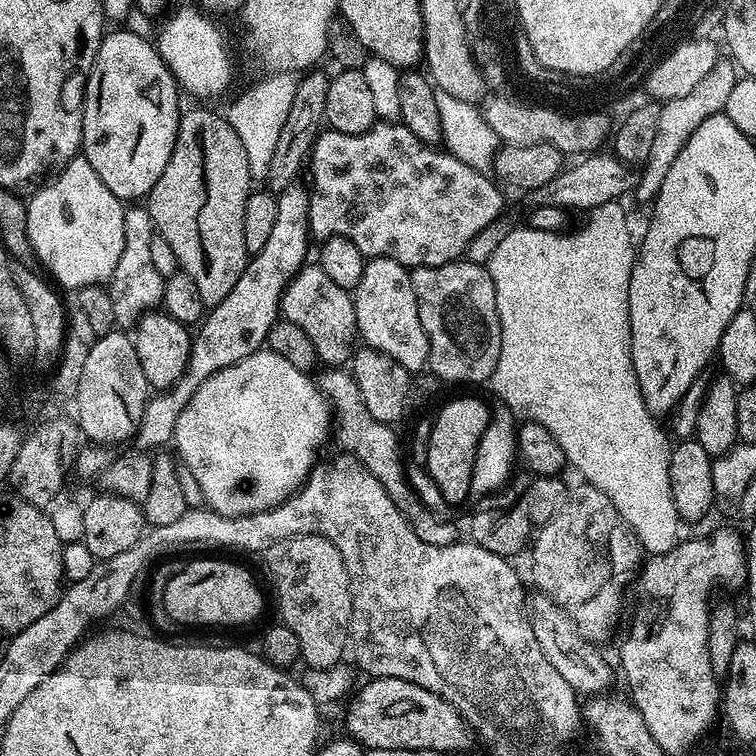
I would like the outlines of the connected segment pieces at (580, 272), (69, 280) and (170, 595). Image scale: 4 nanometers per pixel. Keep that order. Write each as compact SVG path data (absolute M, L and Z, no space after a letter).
M613 202L613 203L609 203L609 204L604 204L604 205L600 205L600 206L598 206L598 207L597 207L597 208L594 208L594 209L592 209L592 210L591 210L591 211L589 211L589 212L588 212L588 213L587 213L587 216L586 216L586 218L588 218L588 221L586 221L586 222L585 222L585 224L584 224L584 228L580 228L580 229L578 229L578 230L577 230L577 232L568 232L568 233L564 233L564 232L560 232L560 231L564 231L564 230L553 230L553 231L551 231L551 232L547 232L547 231L546 231L546 230L538 230L538 229L537 229L537 228L535 228L535 227L534 227L534 226L527 226L527 227L528 227L528 228L522 228L522 226L516 226L516 227L515 227L515 228L514 228L514 230L513 230L513 232L512 232L512 233L510 233L510 234L509 234L509 235L507 235L507 237L506 237L506 238L505 238L505 239L503 239L503 241L502 241L502 242L501 242L501 243L499 243L499 245L498 245L498 248L497 248L497 250L495 250L495 251L494 251L494 254L493 254L493 256L492 256L492 257L491 257L491 258L489 258L489 260L488 260L488 262L487 262L487 263L486 263L486 267L487 267L487 269L488 269L488 273L489 273L489 274L490 274L490 278L491 278L491 279L492 279L492 281L493 281L493 282L494 282L494 290L495 290L495 291L496 291L496 297L497 297L497 298L498 298L498 314L499 314L499 315L500 315L500 325L501 325L501 326L502 326L502 350L501 350L501 351L500 351L500 353L499 353L499 354L498 354L498 366L497 366L497 367L496 367L496 368L495 368L495 369L494 369L494 371L492 371L492 379L491 379L491 381L490 381L490 387L492 387L492 388L493 388L493 390L494 390L494 391L496 391L496 396L497 396L497 397L495 397L495 399L496 399L496 400L497 400L497 401L499 401L499 403L502 403L502 404L505 404L505 406L506 406L506 407L508 407L508 408L511 408L511 409L512 409L512 411L514 411L514 412L515 412L515 415L516 415L516 416L517 416L517 417L520 417L520 418L523 418L523 419L524 419L524 420L525 420L525 421L528 421L528 422L531 422L531 423L534 423L534 424L537 424L537 425L538 425L538 426L546 426L546 430L550 430L550 434L554 434L554 439L555 439L555 440L557 440L557 441L558 441L558 446L562 446L562 454L566 454L566 458L567 458L567 459L568 459L568 464L569 464L569 465L571 465L571 467L573 467L573 466L574 466L574 467L576 467L576 468L577 468L577 470L578 470L578 471L580 471L580 472L581 472L581 474L582 474L582 475L584 475L584 476L581 476L581 477L583 477L583 479L584 479L584 480L585 480L585 481L587 481L587 483L590 483L590 484L592 484L592 485L594 485L594 486L595 486L595 487L596 487L596 488L597 488L597 489L598 489L598 490L602 490L602 494L606 494L606 498L610 498L610 499L611 499L611 500L612 500L612 501L613 501L613 502L614 502L614 506L615 506L615 507L616 507L616 509L617 509L617 510L618 510L618 514L619 514L619 515L620 515L620 518L621 518L621 521L623 521L623 523L625 523L625 524L628 524L628 525L629 525L629 526L630 526L630 530L631 530L631 531L632 531L632 533L633 533L633 534L635 534L635 536L636 536L636 537L637 537L637 538L638 538L638 542L639 542L639 543L640 543L640 547L641 547L641 549L643 549L643 551L644 551L644 552L645 552L645 553L648 553L648 554L659 554L659 553L661 553L661 552L668 552L668 551L670 551L670 550L671 550L671 548L673 548L673 546L674 546L674 545L676 545L676 543L677 543L677 542L678 542L678 541L679 541L679 540L680 540L680 539L681 539L681 536L682 536L682 533L680 533L680 527L682 527L682 521L681 521L681 518L680 518L680 516L679 516L679 514L678 514L678 513L677 513L677 512L676 512L676 507L675 507L675 506L674 506L674 498L673 498L673 497L672 497L672 487L671 487L671 486L670 486L670 470L669 470L669 469L668 469L668 467L669 467L669 466L670 466L670 458L671 458L671 457L672 457L672 448L671 448L671 447L670 447L670 443L669 443L669 444L668 444L668 440L669 440L669 437L668 437L668 436L667 436L667 435L666 435L666 432L665 432L665 436L666 436L666 437L664 437L664 432L663 432L663 430L662 430L662 429L660 429L660 428L659 428L659 426L658 426L658 425L656 425L656 424L659 424L659 423L658 423L658 420L657 420L657 417L655 417L655 416L653 416L653 414L652 414L652 412L651 412L651 410L649 410L649 408L648 408L648 407L647 407L647 406L646 406L646 402L645 402L645 401L644 401L644 395L643 395L643 394L642 394L642 390L641 390L641 389L640 389L640 387L639 387L639 386L638 386L638 378L637 378L637 377L636 377L636 371L635 371L635 370L634 370L634 362L633 362L633 361L632 361L632 331L631 331L631 330L630 330L630 310L629 310L629 309L628 309L628 299L629 299L629 298L630 298L630 274L631 274L631 273L632 273L632 265L633 265L633 264L635 264L635 263L636 263L636 254L637 254L637 249L636 249L636 248L635 248L635 247L634 247L634 240L633 240L633 244L632 244L632 232L631 232L631 230L630 230L630 229L628 229L628 220L627 220L627 218L626 218L626 217L624 217L624 208L623 208L623 206L622 206L622 205L623 205L623 203L620 203L620 202Z
M78 154L44 187L31 193L27 205L30 246L34 246L34 254L46 272L48 268L47 275L61 289L107 285L118 258L122 258L125 205L110 194L106 182L98 178L84 155Z
M188 560L180 574L170 578L165 588L164 606L177 623L191 624L248 624L264 608L260 588L256 580L240 564L228 560Z

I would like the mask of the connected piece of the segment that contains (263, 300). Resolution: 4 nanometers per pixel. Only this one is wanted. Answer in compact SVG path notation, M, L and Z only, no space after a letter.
M291 186L276 196L278 215L266 246L249 259L242 270L242 278L234 285L234 290L222 298L222 302L211 305L210 311L200 321L192 336L190 358L182 378L174 386L157 391L144 406L142 422L134 437L134 444L140 450L160 450L164 443L171 441L176 434L176 423L186 410L190 398L218 370L234 366L242 358L261 351L265 347L274 322L281 315L280 299L286 286L305 267L308 256L308 193L307 187Z

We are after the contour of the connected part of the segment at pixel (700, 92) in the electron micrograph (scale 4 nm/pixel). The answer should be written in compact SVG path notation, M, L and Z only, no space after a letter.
M724 58L710 70L698 86L694 87L694 90L690 91L690 94L660 104L658 130L655 131L650 154L642 163L644 173L639 173L634 196L640 200L648 200L647 202L655 201L662 181L666 179L666 173L670 171L674 158L678 158L678 154L682 154L682 146L686 146L690 134L694 134L694 130L698 130L698 126L702 126L702 122L706 122L706 118L723 113L726 98L729 96L730 90L734 90L737 79L738 72L731 59Z

